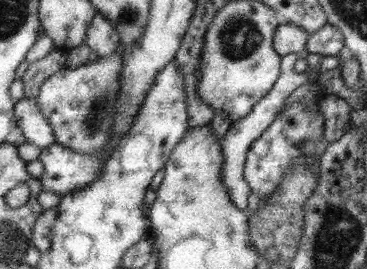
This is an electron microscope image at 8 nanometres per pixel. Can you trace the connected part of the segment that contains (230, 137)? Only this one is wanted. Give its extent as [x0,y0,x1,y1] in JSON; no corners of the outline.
[221,54,311,214]

